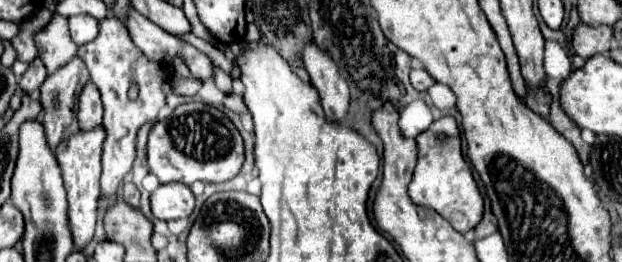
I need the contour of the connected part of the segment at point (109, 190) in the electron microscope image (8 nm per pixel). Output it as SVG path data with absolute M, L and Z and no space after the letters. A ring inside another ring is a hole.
M104 18L100 22L98 36L82 44L78 48L78 58L84 60L90 80L98 86L104 102L104 128L106 128L106 142L104 142L104 154L102 154L102 200L108 200L116 194L120 188L124 176L130 172L132 162L136 158L134 146L136 146L136 130L144 122L154 122L158 116L158 110L164 106L164 76L160 74L162 64L150 62L130 40L124 24L116 18ZM136 82L140 88L140 94L136 100L128 100L126 92L130 84Z

